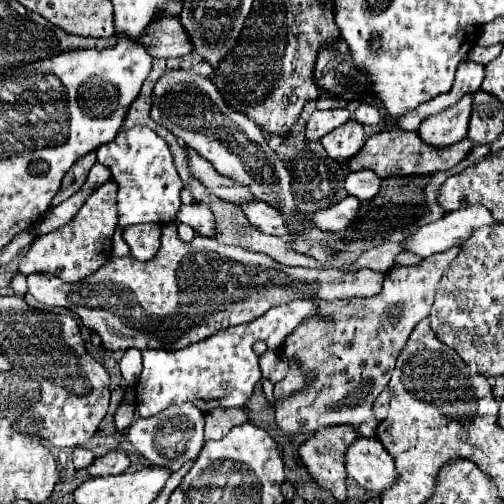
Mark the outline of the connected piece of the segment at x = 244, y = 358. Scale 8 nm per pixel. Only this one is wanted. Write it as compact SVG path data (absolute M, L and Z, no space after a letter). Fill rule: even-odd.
M289 302L271 308L261 318L243 326L225 328L195 343L191 348L167 354L165 350L143 352L143 372L137 382L137 412L141 418L151 418L169 406L199 400L201 410L213 410L218 400L222 408L241 408L253 394L253 386L261 380L259 356L253 352L253 344L263 340L267 350L281 350L285 338L315 314L315 302Z

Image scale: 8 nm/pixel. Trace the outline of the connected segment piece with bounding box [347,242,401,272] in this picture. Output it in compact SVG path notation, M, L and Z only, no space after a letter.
M385 242L381 246L375 246L371 250L367 250L353 266L349 266L347 270L359 270L359 268L373 268L379 272L387 272L391 268L391 264L395 262L395 256L401 252L401 244L399 242Z

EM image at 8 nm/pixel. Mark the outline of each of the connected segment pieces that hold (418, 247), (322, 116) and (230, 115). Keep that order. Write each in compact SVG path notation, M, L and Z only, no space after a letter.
M477 204L445 214L437 222L425 224L423 228L407 236L403 242L405 242L405 250L415 252L419 256L431 256L437 252L445 252L447 248L461 246L473 234L473 230L493 224L499 222L491 216L487 208Z
M335 108L335 110L315 110L309 120L307 120L307 140L319 140L331 130L343 126L345 122L351 120L351 112L345 108Z
M185 68L165 70L153 88L151 118L157 126L169 130L173 136L181 138L185 146L211 162L219 174L247 186L257 200L275 206L287 218L299 214L291 194L289 170L269 148L259 126L243 112L231 108L209 78Z

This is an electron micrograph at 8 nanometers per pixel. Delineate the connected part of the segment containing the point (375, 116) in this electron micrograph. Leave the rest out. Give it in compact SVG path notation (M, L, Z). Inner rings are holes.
M361 104L357 110L355 110L355 120L363 126L375 126L379 122L381 114L379 114L379 108L373 106L373 104Z

